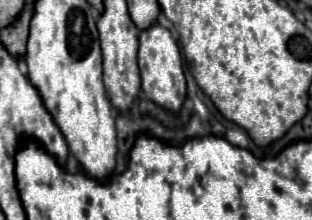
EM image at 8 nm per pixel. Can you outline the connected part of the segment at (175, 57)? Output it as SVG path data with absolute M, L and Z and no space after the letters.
M155 22L149 28L139 32L139 70L141 70L143 92L159 106L163 106L171 112L177 112L181 108L181 102L187 92L183 66L181 66L181 52L179 52L177 42L173 40L171 32L165 26L161 26L159 22Z

